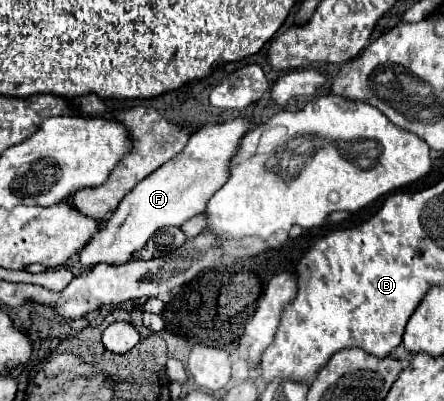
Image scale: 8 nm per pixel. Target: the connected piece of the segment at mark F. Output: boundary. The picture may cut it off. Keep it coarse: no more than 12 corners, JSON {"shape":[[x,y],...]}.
{"shape":[[251,119],[205,123],[79,253],[125,263],[205,211]]}

